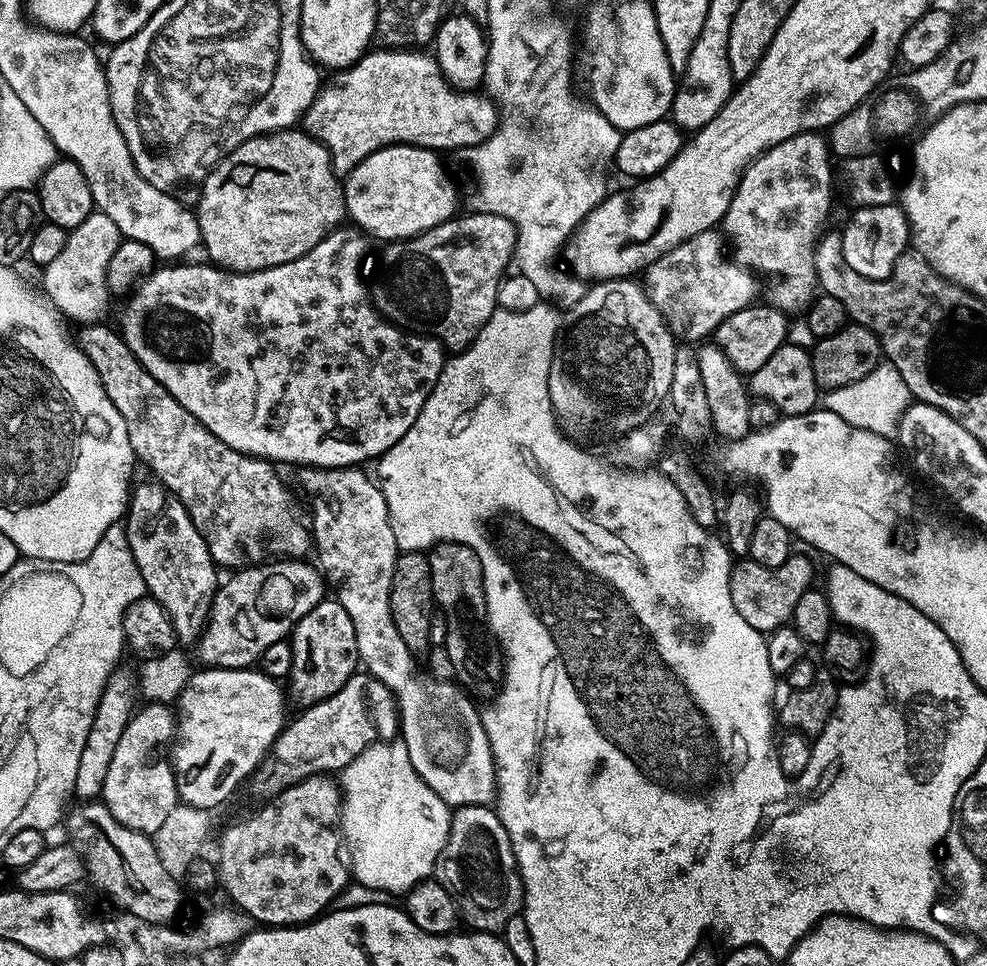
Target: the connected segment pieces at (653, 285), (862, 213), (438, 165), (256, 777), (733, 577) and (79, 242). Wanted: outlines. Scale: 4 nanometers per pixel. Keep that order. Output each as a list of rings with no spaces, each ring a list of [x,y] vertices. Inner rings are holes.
[[[719,231],[694,234],[694,238],[683,240],[674,250],[662,254],[662,258],[643,273],[648,297],[668,323],[673,336],[681,341],[700,342],[711,337],[730,314],[752,307],[757,299],[757,277],[729,253],[728,257],[724,244],[726,248],[725,237]]]
[[[896,202],[869,208],[857,207],[855,211],[849,218],[848,225],[842,228],[842,254],[846,262],[850,262],[850,270],[871,280],[887,280],[894,270],[894,262],[898,262],[898,258],[910,244],[908,215]]]
[[[392,144],[389,148],[379,148],[367,156],[343,181],[344,207],[351,223],[363,228],[369,237],[376,236],[383,242],[399,242],[422,234],[442,222],[457,215],[456,184],[448,177],[444,164],[437,153],[430,148],[419,148],[416,144]]]
[[[367,674],[351,676],[346,686],[338,690],[338,694],[317,704],[309,704],[301,712],[304,713],[297,720],[289,719],[285,723],[274,746],[268,751],[260,767],[252,773],[251,783],[272,784],[273,793],[282,792],[291,784],[297,784],[300,780],[311,776],[339,773],[347,764],[354,762],[354,758],[358,758],[358,754],[365,752],[370,745],[392,742],[398,736],[398,709],[391,690],[383,682]]]
[[[800,554],[792,555],[777,568],[758,566],[752,559],[744,558],[733,563],[730,574],[730,598],[734,601],[734,610],[738,610],[754,630],[765,634],[785,627],[791,621],[802,594],[812,587],[812,564]]]
[[[93,210],[86,222],[68,232],[66,246],[62,246],[62,251],[54,257],[54,262],[45,264],[42,268],[42,291],[61,317],[69,316],[70,319],[77,320],[77,325],[80,326],[97,323],[103,317],[100,315],[107,310],[110,299],[106,266],[110,266],[110,258],[114,258],[114,250],[118,250],[121,239],[118,226],[114,226],[114,221],[98,210]]]

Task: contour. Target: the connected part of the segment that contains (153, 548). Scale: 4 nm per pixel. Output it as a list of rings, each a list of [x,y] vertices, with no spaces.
[[[148,478],[145,484],[140,484],[131,489],[130,497],[132,501],[128,504],[128,545],[134,554],[134,562],[138,562],[138,570],[144,579],[144,586],[147,595],[153,600],[157,600],[166,610],[170,622],[176,631],[176,639],[181,645],[195,645],[200,638],[200,633],[204,631],[204,626],[208,622],[208,611],[212,608],[212,600],[216,597],[218,579],[216,580],[217,565],[212,563],[212,555],[186,506],[169,492],[163,484],[155,479]]]

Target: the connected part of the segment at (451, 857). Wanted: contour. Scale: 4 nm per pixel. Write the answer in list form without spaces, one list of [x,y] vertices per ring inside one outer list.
[[[479,804],[466,806],[452,812],[452,825],[446,846],[436,859],[434,879],[452,895],[460,908],[460,915],[468,920],[477,932],[499,933],[510,922],[510,918],[521,915],[524,906],[524,880],[520,876],[520,867],[516,864],[516,855],[508,832],[502,826],[499,815],[491,807]]]

